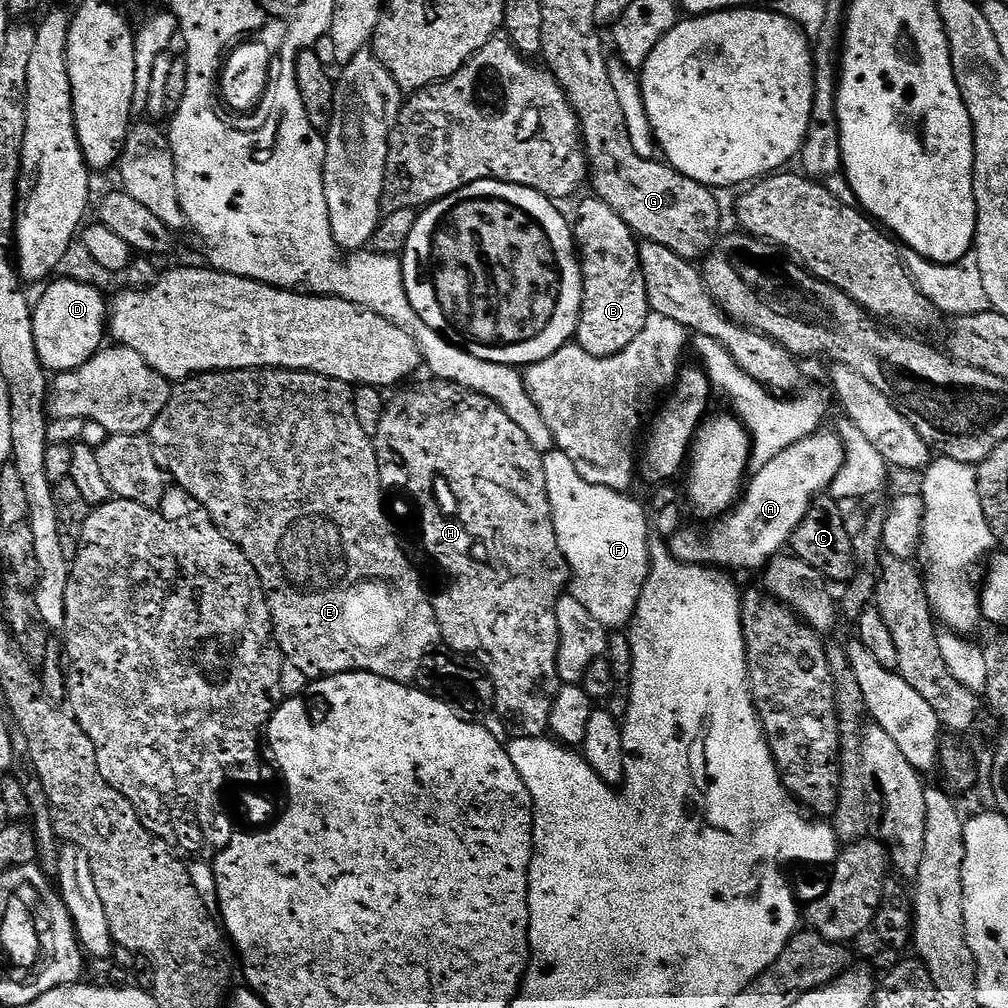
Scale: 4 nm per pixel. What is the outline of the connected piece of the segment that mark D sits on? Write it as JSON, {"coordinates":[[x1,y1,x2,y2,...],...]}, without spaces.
{"coordinates":[[56,280,35,301,34,346,38,346,38,358,49,373,74,371,91,359,105,343,106,325,110,320,110,304,92,284,80,280]]}

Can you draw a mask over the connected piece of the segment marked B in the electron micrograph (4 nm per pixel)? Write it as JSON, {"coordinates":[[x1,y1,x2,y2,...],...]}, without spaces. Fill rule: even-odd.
{"coordinates":[[589,198,576,208,574,239,584,279,584,301,574,340,586,354,613,356,642,334,650,315,638,237,606,202]]}

